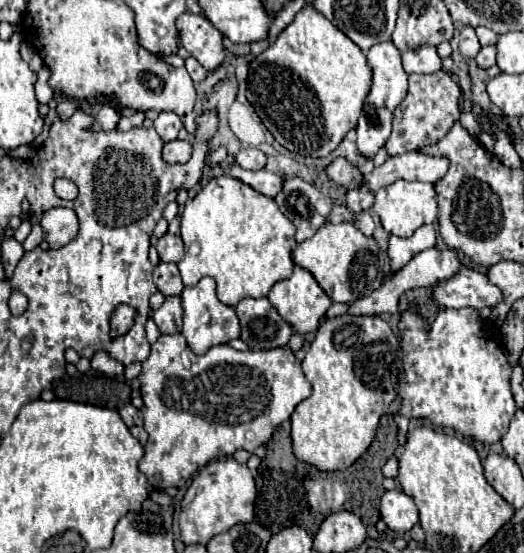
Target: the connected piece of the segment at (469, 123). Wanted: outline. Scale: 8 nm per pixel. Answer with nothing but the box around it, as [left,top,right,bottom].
[460,112,480,138]

